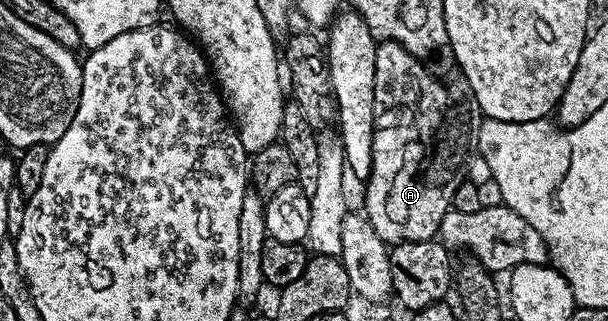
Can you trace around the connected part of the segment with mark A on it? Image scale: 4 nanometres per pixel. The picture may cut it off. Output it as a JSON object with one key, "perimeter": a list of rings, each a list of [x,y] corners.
{"perimeter":[[[378,42],[376,45],[376,80],[374,81],[374,139],[372,140],[372,168],[370,177],[365,179],[366,186],[366,209],[364,215],[371,222],[380,240],[387,244],[397,244],[399,242],[428,242],[438,234],[440,224],[444,216],[453,207],[453,197],[460,184],[467,181],[468,163],[472,157],[472,147],[476,142],[476,107],[474,99],[470,96],[461,98],[458,94],[453,94],[436,75],[430,74],[430,70],[423,59],[412,56],[412,52],[405,50],[398,42]]]}

